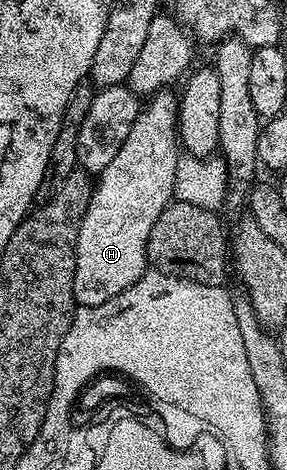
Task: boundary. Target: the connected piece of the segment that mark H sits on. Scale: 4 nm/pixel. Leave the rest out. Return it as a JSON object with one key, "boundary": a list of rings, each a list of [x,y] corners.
{"boundary":[[[157,91],[152,94],[144,102],[141,113],[135,119],[135,123],[131,127],[131,132],[127,135],[127,139],[123,139],[123,147],[119,147],[119,151],[115,155],[115,159],[111,159],[111,163],[107,163],[107,167],[96,178],[93,194],[91,195],[91,203],[87,203],[87,211],[83,215],[83,223],[79,227],[79,239],[77,240],[77,258],[75,259],[75,279],[73,280],[73,300],[78,306],[82,305],[98,305],[99,303],[107,303],[107,299],[111,299],[115,295],[119,295],[123,291],[127,291],[127,287],[131,287],[142,275],[147,271],[147,239],[151,235],[151,227],[155,227],[155,219],[159,219],[159,215],[169,206],[170,201],[174,200],[175,194],[173,184],[175,183],[175,171],[177,170],[177,159],[179,156],[179,138],[177,136],[177,102],[178,98],[173,97],[165,91]]]}

